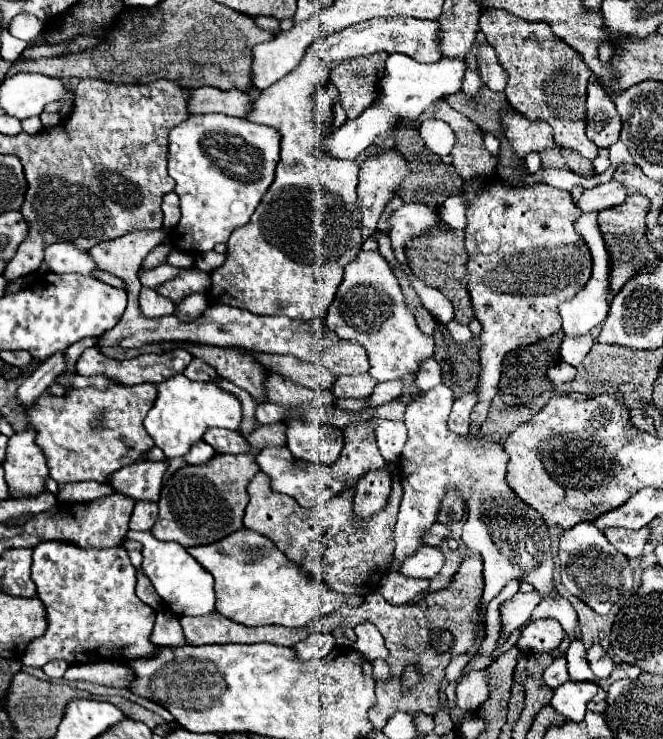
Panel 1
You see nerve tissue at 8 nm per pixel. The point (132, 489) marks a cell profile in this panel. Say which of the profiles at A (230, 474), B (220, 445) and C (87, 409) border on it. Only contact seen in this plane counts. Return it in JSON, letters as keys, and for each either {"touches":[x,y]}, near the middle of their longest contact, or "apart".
{"A":{"touches":[160,492]},"B":"apart","C":{"touches":[121,467]}}

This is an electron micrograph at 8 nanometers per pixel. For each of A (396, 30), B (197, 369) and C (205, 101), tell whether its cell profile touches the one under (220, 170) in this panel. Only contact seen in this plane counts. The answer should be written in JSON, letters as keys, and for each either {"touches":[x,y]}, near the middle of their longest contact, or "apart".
{"A":{"touches":[274,171]},"B":"apart","C":{"touches":[219,113]}}

